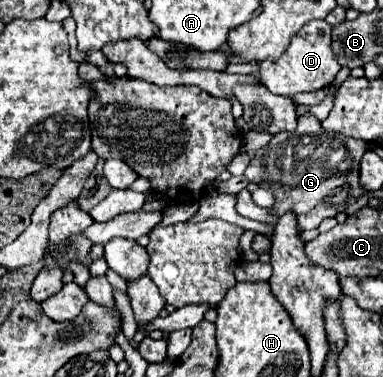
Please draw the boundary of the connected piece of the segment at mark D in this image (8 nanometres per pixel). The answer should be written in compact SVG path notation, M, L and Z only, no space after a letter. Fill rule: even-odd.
M312 20L310 24L306 24L306 28L302 28L294 36L288 50L276 62L264 60L260 64L260 82L272 94L280 94L280 96L314 92L314 90L328 86L340 70L340 64L338 64L338 60L330 48L330 36L332 36L330 30L332 30L332 26L326 20Z

